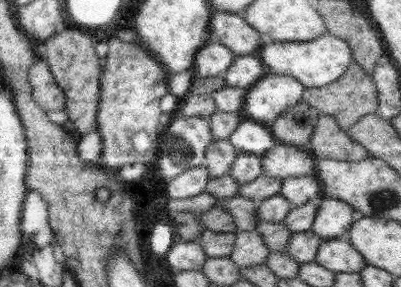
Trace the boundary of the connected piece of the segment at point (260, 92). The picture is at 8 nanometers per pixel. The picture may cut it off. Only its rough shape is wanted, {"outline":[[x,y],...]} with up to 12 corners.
{"outline":[[267,73],[248,88],[241,114],[270,125],[301,102],[304,85]]}

